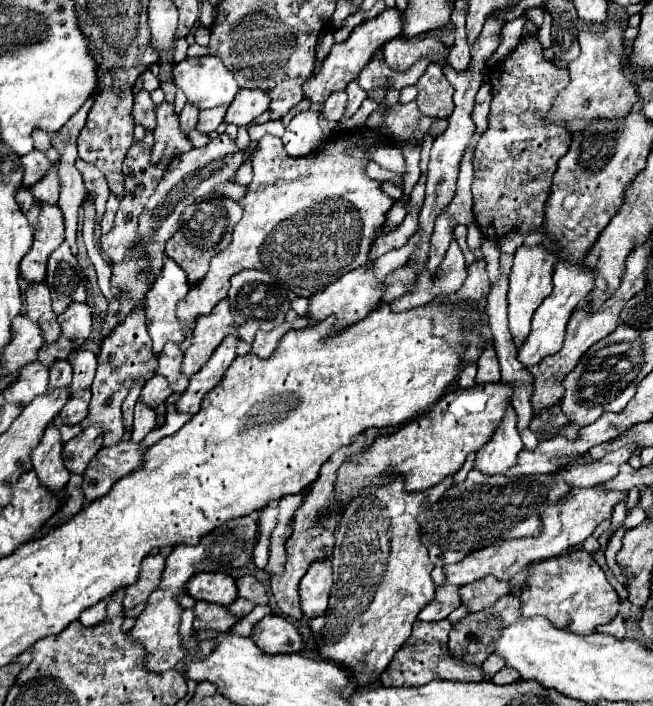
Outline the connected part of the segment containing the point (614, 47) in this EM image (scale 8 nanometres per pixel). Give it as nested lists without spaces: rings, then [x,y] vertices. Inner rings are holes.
[[[609,22],[605,24],[603,34],[589,34],[581,32],[579,34],[579,46],[581,54],[577,60],[569,62],[569,86],[557,94],[553,100],[551,110],[547,112],[547,122],[553,124],[563,124],[569,134],[585,130],[593,120],[597,118],[609,118],[609,120],[623,120],[637,98],[635,86],[627,80],[625,76],[625,62],[627,62],[627,52],[625,52],[625,40],[623,40],[623,30],[619,28],[619,22]]]

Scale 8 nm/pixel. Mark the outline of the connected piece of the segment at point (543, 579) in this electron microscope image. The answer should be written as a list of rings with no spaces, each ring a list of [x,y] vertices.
[[[573,550],[569,554],[531,564],[521,588],[521,602],[523,616],[545,616],[553,626],[573,634],[591,634],[597,626],[611,622],[611,618],[619,614],[617,592],[611,592],[605,572],[585,550]]]

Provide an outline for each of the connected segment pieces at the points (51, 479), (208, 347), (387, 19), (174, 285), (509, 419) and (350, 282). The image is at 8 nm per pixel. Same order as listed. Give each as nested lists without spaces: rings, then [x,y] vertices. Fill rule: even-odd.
[[[53,424],[45,430],[37,448],[31,450],[33,470],[39,476],[39,482],[43,482],[43,486],[47,486],[47,490],[51,490],[53,494],[59,494],[59,490],[63,490],[69,482],[69,472],[63,464],[61,450],[63,444],[59,428]]]
[[[223,300],[215,306],[215,310],[209,316],[203,316],[197,320],[191,346],[185,350],[185,356],[183,356],[181,372],[187,378],[191,378],[195,372],[199,372],[201,366],[211,358],[215,348],[227,336],[237,338],[237,328],[235,328],[231,312],[229,312],[229,300]]]
[[[385,10],[381,12],[377,18],[373,20],[367,20],[363,22],[361,26],[357,26],[351,36],[341,42],[341,44],[335,44],[329,52],[329,56],[323,60],[321,64],[321,70],[317,74],[313,74],[309,80],[305,80],[303,84],[303,92],[305,92],[305,98],[309,102],[325,102],[329,98],[331,92],[335,90],[345,90],[345,86],[355,80],[359,76],[359,72],[363,70],[363,66],[373,58],[373,54],[389,40],[401,36],[401,24],[403,24],[403,14],[397,12],[397,10]]]
[[[165,258],[161,276],[153,282],[151,290],[145,294],[145,320],[147,320],[147,332],[153,340],[153,354],[161,354],[161,350],[167,342],[175,342],[175,344],[183,342],[185,336],[183,336],[183,328],[179,326],[179,320],[175,318],[175,306],[179,300],[185,298],[187,292],[189,292],[187,276],[171,258]]]
[[[507,408],[501,426],[493,432],[491,440],[477,452],[475,470],[483,474],[503,474],[515,466],[521,448],[523,442],[517,432],[517,414],[513,408]]]
[[[357,268],[353,272],[347,272],[345,276],[341,276],[337,282],[333,282],[331,286],[327,286],[325,290],[313,294],[313,298],[309,298],[309,310],[307,310],[307,318],[311,320],[311,324],[319,324],[323,322],[325,318],[333,316],[335,322],[333,322],[333,332],[339,334],[343,332],[347,326],[351,326],[353,322],[359,322],[363,320],[371,308],[379,302],[381,294],[383,294],[383,288],[379,284],[373,284],[375,276],[373,276],[373,270],[371,268]]]

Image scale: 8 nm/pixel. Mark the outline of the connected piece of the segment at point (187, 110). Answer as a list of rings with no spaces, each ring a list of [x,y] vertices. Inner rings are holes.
[[[187,102],[183,112],[181,112],[181,116],[179,116],[179,120],[181,120],[181,132],[187,136],[195,128],[195,124],[199,120],[199,110],[193,104]]]

